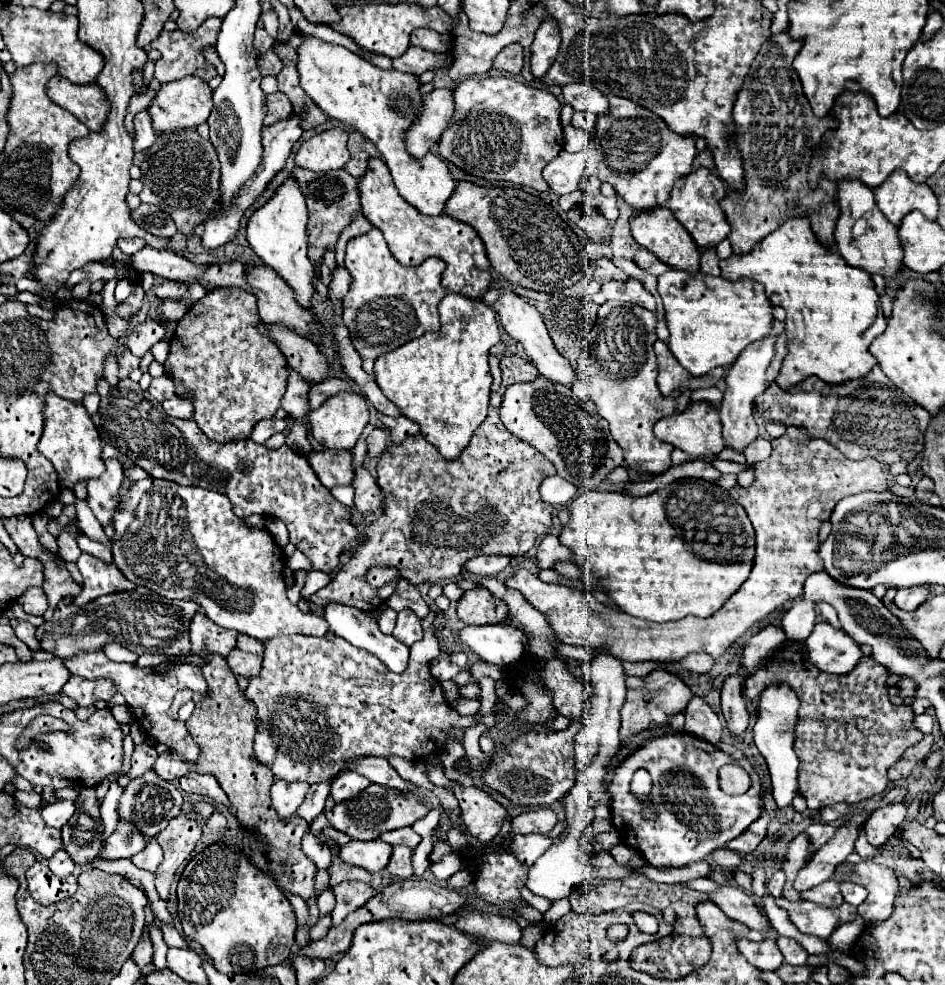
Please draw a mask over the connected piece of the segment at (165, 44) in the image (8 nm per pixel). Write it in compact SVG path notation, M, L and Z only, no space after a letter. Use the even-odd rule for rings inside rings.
M210 18L206 20L196 32L182 32L182 30L176 30L176 32L162 32L160 34L160 42L152 42L152 48L160 50L162 58L160 62L156 62L156 70L154 70L154 78L160 80L162 84L164 82L172 82L176 78L184 78L188 74L194 74L202 80L210 80L216 76L216 68L204 58L204 48L208 46L214 46L216 42L216 34L220 32L220 18Z

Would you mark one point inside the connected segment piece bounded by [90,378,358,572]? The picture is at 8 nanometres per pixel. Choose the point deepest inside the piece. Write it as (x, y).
(280, 483)

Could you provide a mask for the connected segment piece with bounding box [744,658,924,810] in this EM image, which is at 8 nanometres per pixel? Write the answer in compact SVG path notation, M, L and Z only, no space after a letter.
M806 658L802 660L774 660L760 666L754 676L746 678L744 682L744 694L746 698L760 700L760 692L768 682L788 682L792 690L800 698L800 716L796 724L796 742L794 750L800 758L800 794L806 798L810 810L820 810L828 804L846 802L846 804L858 804L866 798L872 798L876 794L882 794L888 786L886 772L902 756L908 746L914 746L924 738L920 730L912 726L914 712L910 706L894 706L888 698L886 688L888 670L880 666L874 658L862 660L854 672L846 676L832 676L826 672L820 672L814 664L810 664Z

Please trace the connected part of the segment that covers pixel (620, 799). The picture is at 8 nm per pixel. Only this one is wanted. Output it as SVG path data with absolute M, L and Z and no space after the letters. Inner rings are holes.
M668 734L652 738L646 746L626 758L616 770L608 786L612 800L612 824L620 840L634 848L652 866L684 866L700 862L714 850L724 848L726 842L740 836L762 814L762 782L754 772L750 760L734 760L718 746L690 734ZM724 764L738 764L752 776L752 788L742 796L728 796L718 786L718 770ZM636 770L648 770L654 782L652 802L658 808L658 818L646 822L642 818L642 804L632 798L630 782Z

